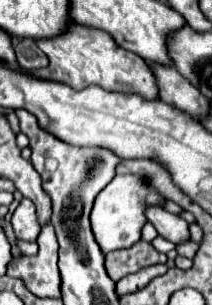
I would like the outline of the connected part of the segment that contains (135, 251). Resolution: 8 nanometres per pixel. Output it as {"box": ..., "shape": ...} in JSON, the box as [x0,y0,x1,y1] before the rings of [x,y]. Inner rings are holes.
{"box":[106,240,166,282],"shape":[[[144,240],[134,244],[134,248],[110,252],[110,256],[106,256],[106,272],[114,282],[152,264],[166,264],[166,254],[160,254],[150,242]]]}

